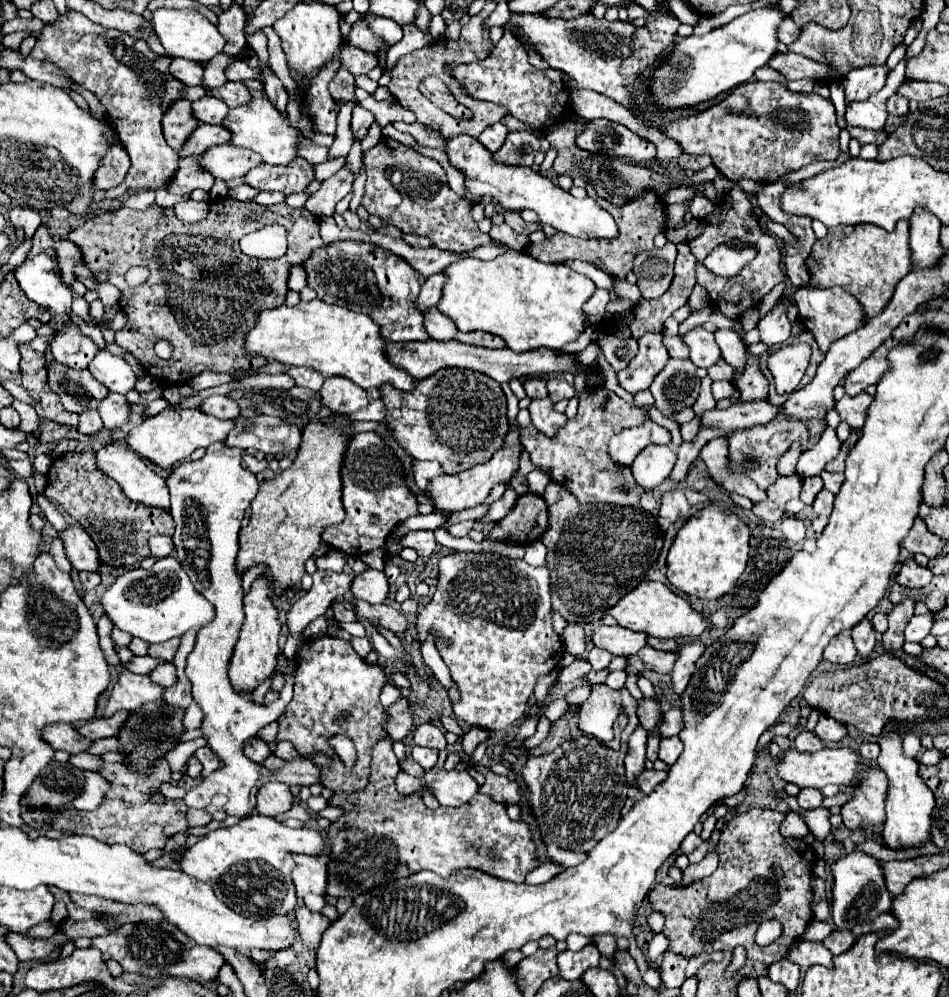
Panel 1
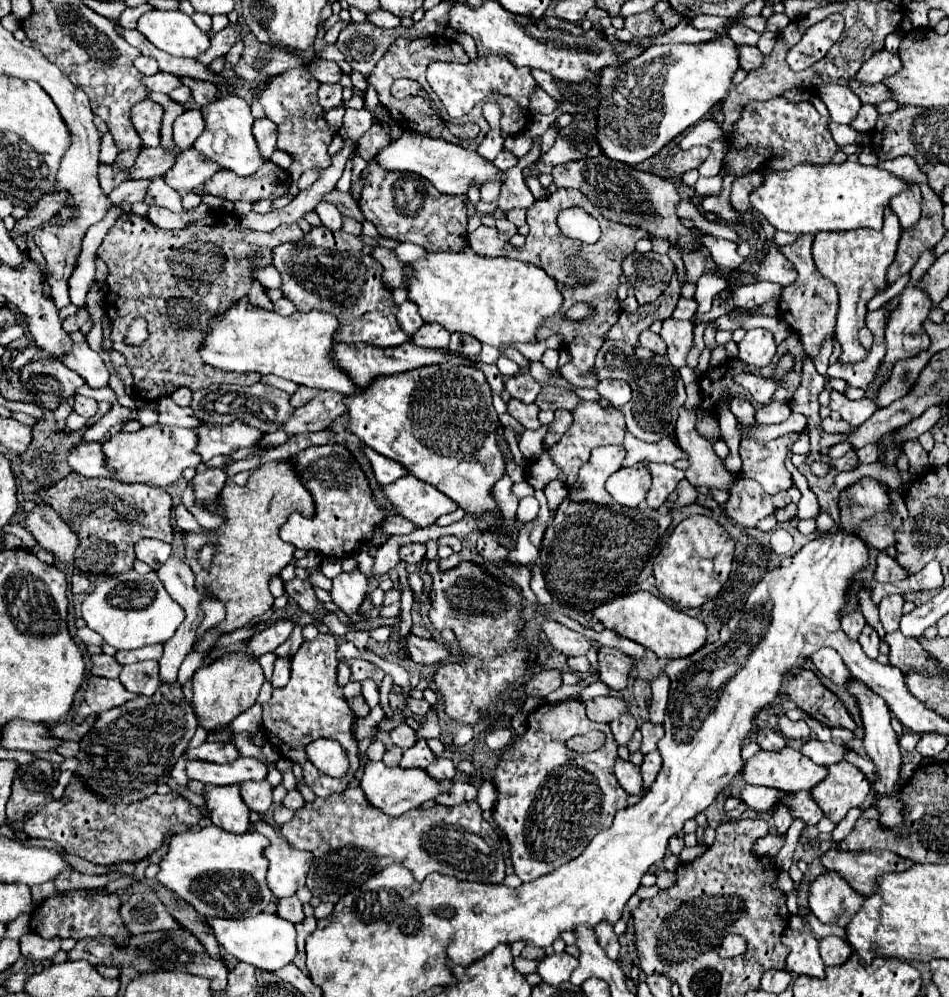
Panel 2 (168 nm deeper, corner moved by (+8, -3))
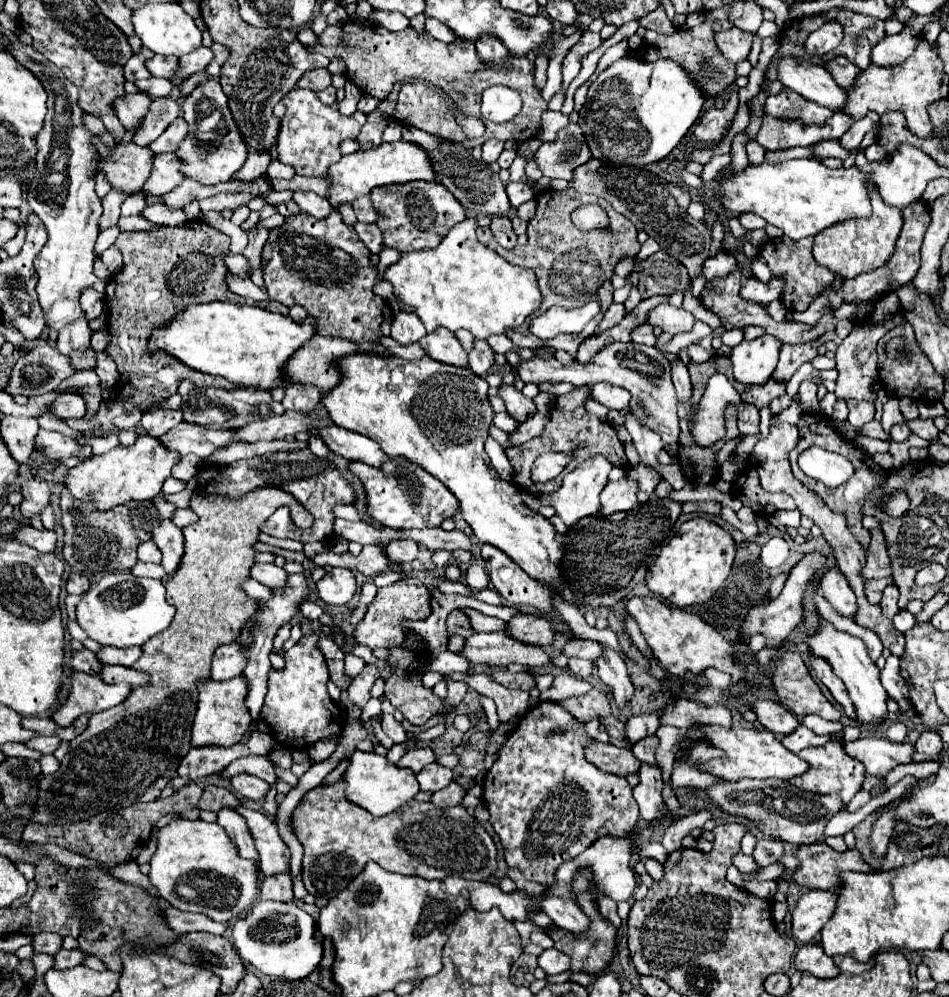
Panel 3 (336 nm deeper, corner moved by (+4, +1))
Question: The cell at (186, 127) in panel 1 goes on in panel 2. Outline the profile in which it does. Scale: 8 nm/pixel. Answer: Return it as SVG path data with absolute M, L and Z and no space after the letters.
M150 99L138 101L138 103L132 107L132 111L130 111L130 121L132 121L136 133L140 135L144 147L156 147L156 145L160 145L162 115L164 115L162 105L154 103L154 101L150 101Z

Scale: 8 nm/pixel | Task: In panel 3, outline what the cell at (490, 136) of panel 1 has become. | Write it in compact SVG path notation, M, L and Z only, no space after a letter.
M488 139L488 141L482 145L482 159L484 159L486 163L492 163L492 161L496 161L496 159L500 157L502 149L504 149L504 143L502 143L502 141Z

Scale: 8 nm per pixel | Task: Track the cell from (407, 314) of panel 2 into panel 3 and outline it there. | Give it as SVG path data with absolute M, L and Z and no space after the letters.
M398 311L394 315L390 337L396 339L400 345L412 345L412 343L420 341L424 335L426 335L426 329L424 329L422 321L414 317L414 313Z

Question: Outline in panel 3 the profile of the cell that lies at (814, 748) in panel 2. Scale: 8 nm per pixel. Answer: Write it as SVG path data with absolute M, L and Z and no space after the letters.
M876 737L842 741L842 747L850 757L864 763L866 773L870 773L872 777L888 773L898 763L910 763L914 753L914 745L908 741L890 743L886 739L876 739Z

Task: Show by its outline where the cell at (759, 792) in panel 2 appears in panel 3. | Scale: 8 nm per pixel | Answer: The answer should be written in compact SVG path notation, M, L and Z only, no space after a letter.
M674 761L674 771L672 771L672 785L676 787L698 787L698 789L708 789L718 783L722 783L722 777L710 775L710 773L700 773L700 769L686 767L684 763Z

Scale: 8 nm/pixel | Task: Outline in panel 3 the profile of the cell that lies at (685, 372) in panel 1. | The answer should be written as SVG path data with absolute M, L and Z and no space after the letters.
M610 343L604 349L600 349L588 363L578 363L572 361L570 365L562 365L556 359L540 359L534 357L530 361L524 361L518 365L518 373L524 379L524 383L562 383L568 381L572 385L596 385L600 381L624 387L632 393L632 401L628 409L632 409L632 415L642 423L648 425L648 429L656 431L662 435L664 445L666 443L678 443L678 413L676 413L676 391L672 385L672 375L670 375L672 363L666 359L666 355L648 345L638 345L638 343Z

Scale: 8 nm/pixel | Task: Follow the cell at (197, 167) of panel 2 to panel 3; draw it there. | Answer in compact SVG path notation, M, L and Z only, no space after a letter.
M176 153L154 155L152 175L144 183L142 191L148 195L164 195L164 193L176 189L176 185L180 185L180 181L184 179L184 175L180 173L180 165L182 165L182 161L180 161L180 157L176 157Z

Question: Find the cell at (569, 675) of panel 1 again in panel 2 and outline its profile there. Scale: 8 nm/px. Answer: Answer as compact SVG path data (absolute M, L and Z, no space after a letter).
M548 669L548 671L540 671L538 675L534 675L532 679L524 681L522 689L528 697L546 697L548 693L552 693L554 689L558 689L562 685L560 681L560 671Z

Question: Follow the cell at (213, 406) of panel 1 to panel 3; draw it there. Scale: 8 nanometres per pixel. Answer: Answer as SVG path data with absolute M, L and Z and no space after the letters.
M182 409L178 411L148 411L142 415L142 427L154 437L162 437L184 421Z

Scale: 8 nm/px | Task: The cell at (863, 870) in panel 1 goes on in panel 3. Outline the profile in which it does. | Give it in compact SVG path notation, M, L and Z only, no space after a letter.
M812 889L802 895L792 911L792 935L794 939L808 943L826 925L836 909L836 893L826 889Z

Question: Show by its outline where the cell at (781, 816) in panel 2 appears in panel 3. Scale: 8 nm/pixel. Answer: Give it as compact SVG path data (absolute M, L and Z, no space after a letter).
M760 839L752 857L762 865L770 865L770 863L776 863L782 855L784 855L784 847L786 847L786 841L780 841L780 839Z

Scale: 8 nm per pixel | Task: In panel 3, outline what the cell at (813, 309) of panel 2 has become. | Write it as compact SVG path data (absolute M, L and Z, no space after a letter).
M778 237L778 239L768 241L760 251L774 275L786 275L786 287L782 291L782 303L788 311L806 311L808 305L826 287L832 287L834 275L826 267L822 267L814 261L812 245L814 245L814 237L806 237L800 241L792 241L790 237Z

